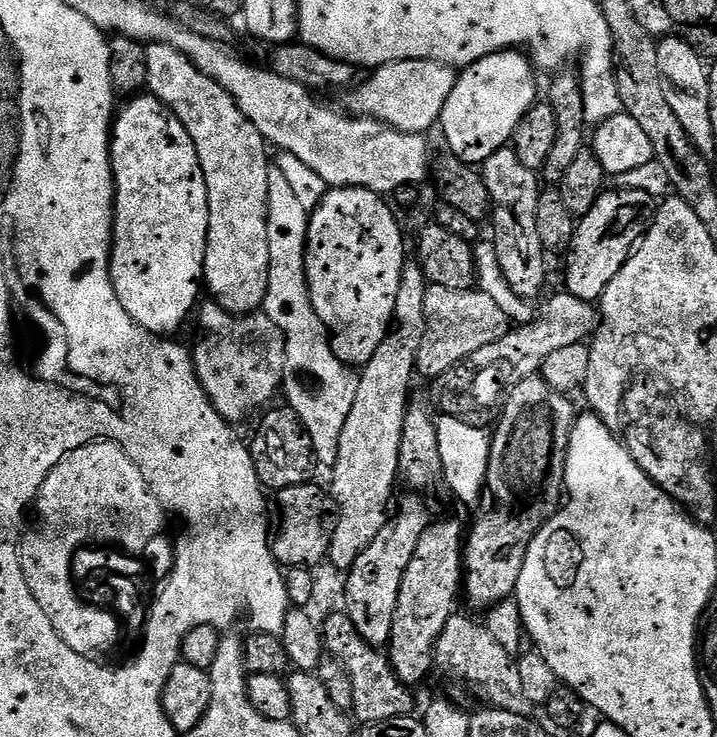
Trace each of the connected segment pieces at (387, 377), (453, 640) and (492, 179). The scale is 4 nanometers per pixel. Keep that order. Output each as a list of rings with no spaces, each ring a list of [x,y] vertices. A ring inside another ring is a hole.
[[[405,263],[402,270],[402,278],[398,288],[398,298],[396,299],[396,315],[394,323],[388,333],[386,339],[382,342],[382,346],[378,346],[378,350],[374,352],[374,358],[370,358],[370,362],[363,365],[362,371],[359,373],[360,381],[358,382],[358,394],[354,398],[354,406],[350,410],[350,418],[346,418],[346,426],[342,428],[342,438],[338,444],[338,462],[331,468],[330,476],[332,476],[332,484],[330,483],[330,491],[334,499],[336,499],[336,510],[338,512],[338,526],[334,530],[334,542],[328,551],[328,560],[333,566],[341,570],[347,570],[354,566],[354,562],[358,562],[358,554],[362,554],[362,550],[366,550],[366,546],[370,546],[370,542],[374,542],[374,538],[378,538],[378,534],[382,530],[382,526],[386,526],[390,519],[390,509],[394,504],[394,496],[392,500],[392,491],[396,488],[396,480],[400,476],[400,451],[402,450],[402,426],[404,419],[408,413],[410,403],[410,395],[408,391],[412,388],[412,376],[417,375],[416,363],[418,362],[418,349],[422,347],[422,338],[426,334],[426,290],[428,289],[428,279],[424,277],[424,271],[420,268],[419,263]]]
[[[453,614],[446,624],[446,630],[442,630],[434,653],[435,667],[457,676],[460,680],[465,680],[468,684],[473,684],[488,699],[487,703],[491,707],[531,717],[534,705],[522,690],[522,681],[516,665],[517,657],[507,652],[505,647],[490,634],[487,623],[474,622],[460,615]]]
[[[510,146],[499,148],[482,165],[486,190],[490,190],[492,211],[490,224],[496,227],[494,243],[500,265],[510,290],[514,290],[529,302],[544,288],[548,280],[548,264],[544,261],[546,251],[538,236],[538,204],[542,184],[537,173],[522,164],[518,154]]]

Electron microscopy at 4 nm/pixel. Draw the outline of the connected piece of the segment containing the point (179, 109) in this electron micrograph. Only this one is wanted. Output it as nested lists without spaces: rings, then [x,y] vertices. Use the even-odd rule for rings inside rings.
[[[169,44],[147,45],[148,87],[147,91],[158,97],[168,109],[186,126],[186,134],[198,150],[198,162],[206,178],[206,194],[210,222],[206,238],[204,259],[204,284],[213,301],[233,316],[256,314],[263,309],[266,290],[270,282],[270,242],[268,241],[268,161],[269,149],[264,135],[238,108],[238,102],[218,82],[214,82],[198,66],[190,62]]]

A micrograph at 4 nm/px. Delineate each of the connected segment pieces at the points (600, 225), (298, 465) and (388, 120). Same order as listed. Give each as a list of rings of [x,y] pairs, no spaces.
[[[617,187],[616,192],[604,191],[594,202],[590,214],[579,217],[568,257],[568,284],[566,291],[574,298],[593,302],[604,295],[606,286],[614,282],[618,270],[626,266],[629,256],[643,240],[652,219],[656,216],[657,197],[642,190]]]
[[[269,407],[259,417],[261,420],[256,428],[256,437],[250,440],[254,470],[260,483],[268,490],[309,483],[313,479],[312,468],[317,467],[314,446],[310,442],[310,434],[306,434],[306,426],[302,426],[302,418],[298,418],[298,414],[290,407],[276,407]]]
[[[399,60],[393,64],[381,64],[371,73],[365,88],[356,86],[347,93],[343,107],[351,115],[365,120],[377,120],[397,128],[399,132],[428,134],[440,122],[446,106],[446,98],[456,86],[457,69],[433,60]]]

